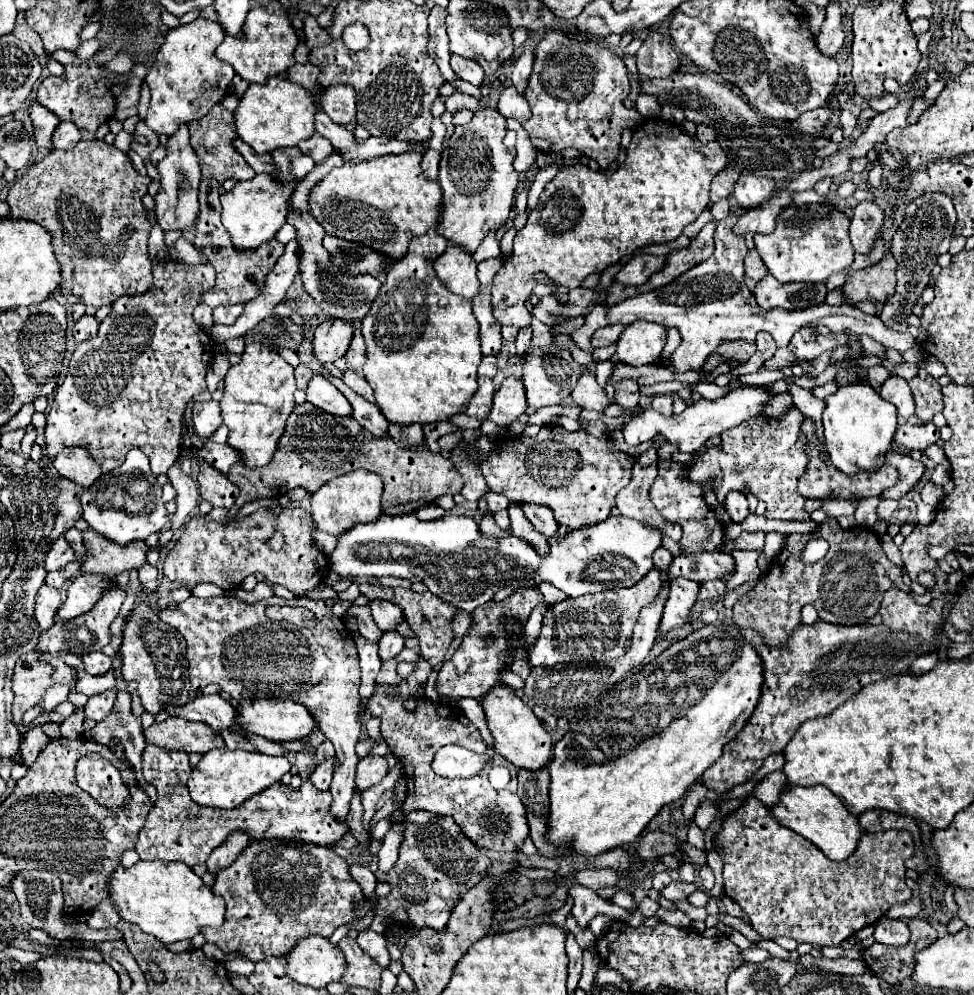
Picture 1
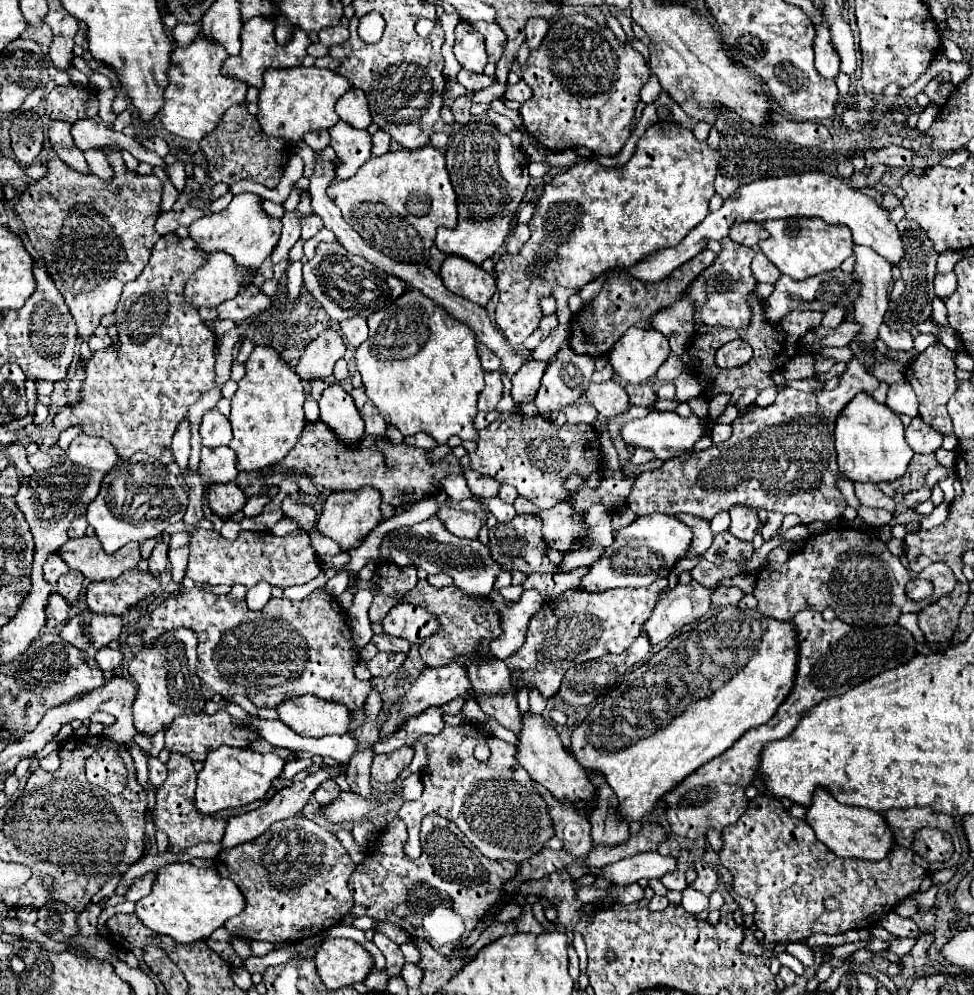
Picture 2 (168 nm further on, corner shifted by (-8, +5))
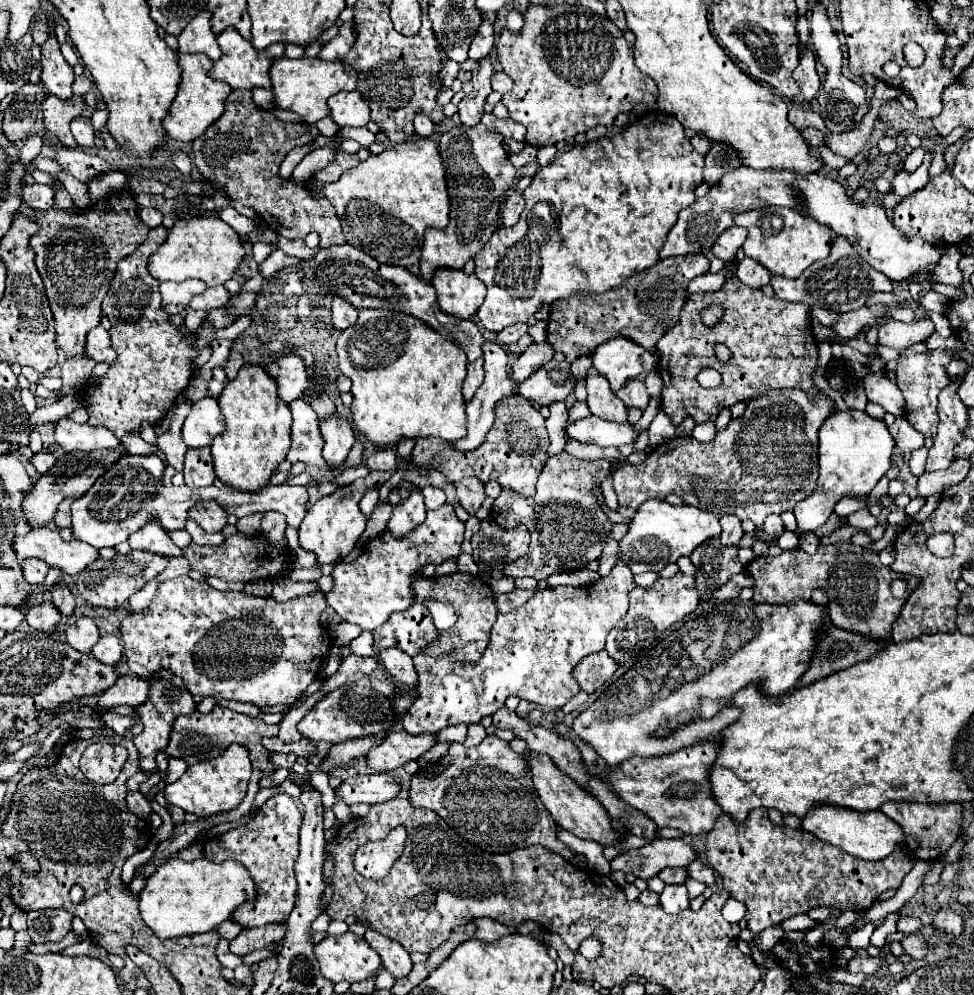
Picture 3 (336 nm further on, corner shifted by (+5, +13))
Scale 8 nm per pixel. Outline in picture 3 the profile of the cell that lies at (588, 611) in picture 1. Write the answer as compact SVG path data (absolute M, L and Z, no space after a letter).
M617 562L615 568L605 578L599 578L595 584L581 586L581 588L573 588L573 586L541 588L521 608L511 610L509 614L497 614L497 620L491 628L489 646L485 650L485 656L479 662L459 664L447 656L431 658L427 654L417 654L413 658L413 664L419 676L419 686L417 686L419 698L403 716L401 728L407 734L433 734L451 724L479 722L483 716L495 714L509 696L525 698L543 708L565 706L579 692L579 684L573 680L571 670L583 656L605 648L605 638L609 630L629 610L629 592L635 586L637 584L633 582L633 574L627 570L623 562Z

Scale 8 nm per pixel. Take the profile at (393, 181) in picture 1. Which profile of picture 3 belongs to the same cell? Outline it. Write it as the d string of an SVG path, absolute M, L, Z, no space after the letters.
M419 138L419 144L395 144L377 156L371 154L355 168L343 172L337 182L325 184L323 196L333 204L347 242L391 266L417 266L423 232L429 226L445 228L449 222L445 170L431 138Z

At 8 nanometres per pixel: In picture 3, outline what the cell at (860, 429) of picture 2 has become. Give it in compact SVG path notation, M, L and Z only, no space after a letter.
M835 410L819 430L819 482L817 490L795 506L797 528L801 532L815 532L825 524L833 506L845 496L867 496L873 486L891 468L891 452L895 438L885 420L871 418L861 410Z

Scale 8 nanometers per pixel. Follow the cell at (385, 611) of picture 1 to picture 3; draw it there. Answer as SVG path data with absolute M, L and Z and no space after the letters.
M413 604L403 612L393 612L389 620L375 632L375 652L387 646L399 646L409 656L415 656L437 638L437 628L429 610L423 604Z

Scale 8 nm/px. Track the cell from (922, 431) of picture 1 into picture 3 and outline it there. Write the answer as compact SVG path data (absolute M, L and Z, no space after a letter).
M899 416L895 418L895 422L889 426L891 428L891 434L895 438L895 446L899 450L917 450L925 444L925 436L919 434L909 422L905 416Z

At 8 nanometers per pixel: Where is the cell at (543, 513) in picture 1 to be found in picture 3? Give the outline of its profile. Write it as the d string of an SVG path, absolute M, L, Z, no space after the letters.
M561 452L551 456L543 466L537 482L537 494L533 498L523 498L519 492L503 488L501 496L493 504L491 516L499 526L511 528L523 522L531 532L531 554L527 560L519 560L507 566L505 576L533 576L543 580L553 572L581 568L587 562L599 558L613 522L609 522L609 518L597 506L593 486L601 484L601 480L609 474L609 466L609 460L579 460L567 452Z

